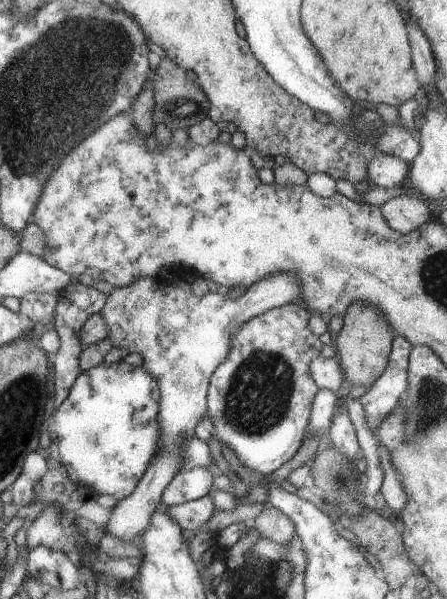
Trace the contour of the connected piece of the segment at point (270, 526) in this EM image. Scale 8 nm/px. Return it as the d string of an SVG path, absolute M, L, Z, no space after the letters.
M266 505L251 524L258 530L260 538L278 545L288 545L297 535L296 525L288 518L288 515L272 505Z

